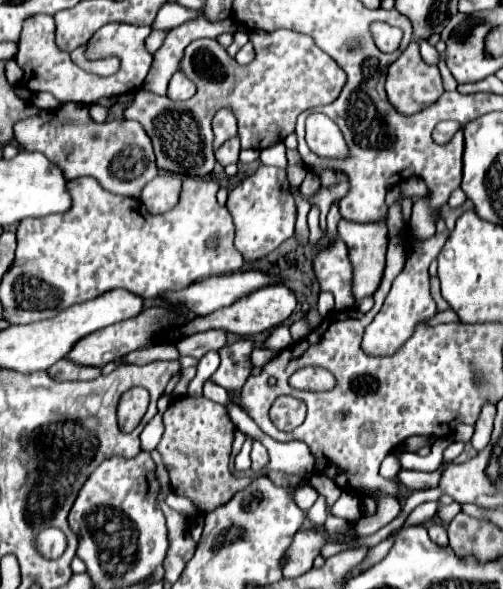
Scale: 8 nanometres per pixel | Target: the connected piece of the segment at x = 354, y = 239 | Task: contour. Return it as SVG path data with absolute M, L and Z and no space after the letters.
M342 218L337 232L349 248L349 260L353 266L353 298L359 300L365 296L373 296L373 292L377 290L377 282L381 282L381 270L385 268L385 226L361 226Z

